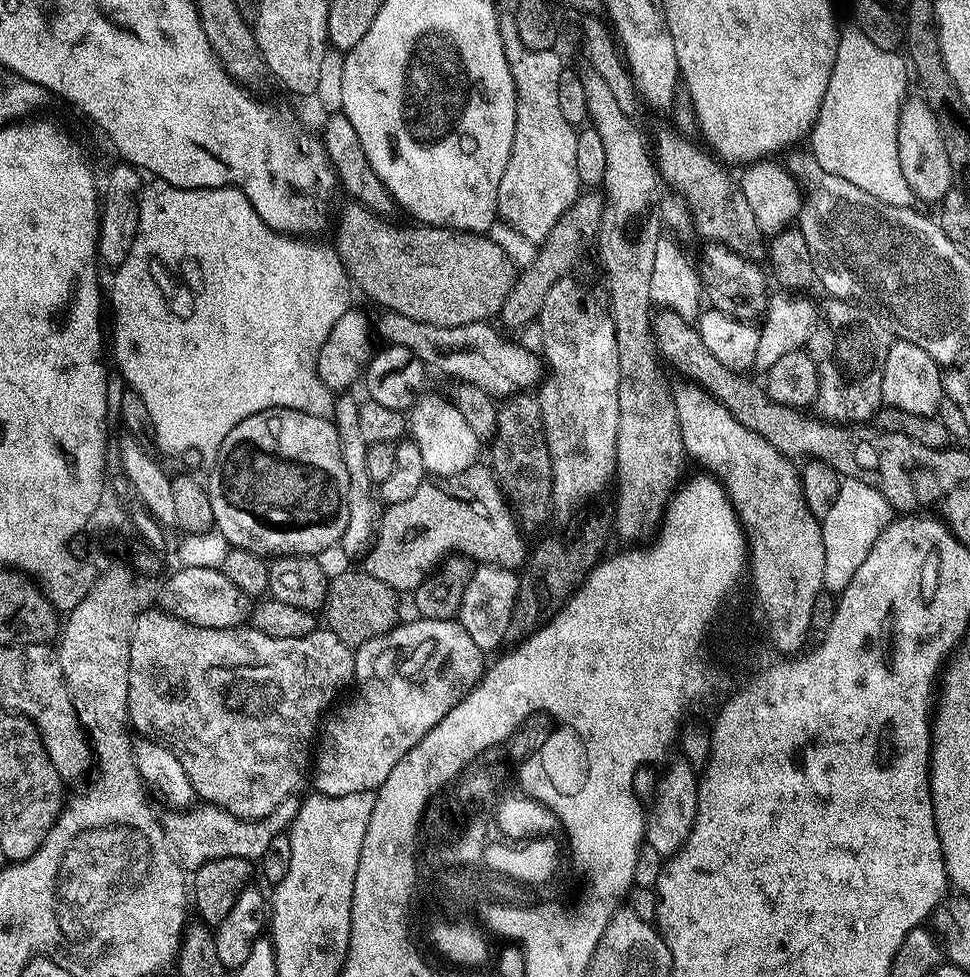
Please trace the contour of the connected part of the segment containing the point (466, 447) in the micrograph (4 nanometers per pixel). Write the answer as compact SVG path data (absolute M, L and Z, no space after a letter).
M425 394L410 409L410 436L416 441L418 451L422 454L425 473L436 478L451 478L472 464L477 463L476 456L482 448L482 442L474 436L474 431L466 426L466 419L456 408L451 399L443 400L440 396Z

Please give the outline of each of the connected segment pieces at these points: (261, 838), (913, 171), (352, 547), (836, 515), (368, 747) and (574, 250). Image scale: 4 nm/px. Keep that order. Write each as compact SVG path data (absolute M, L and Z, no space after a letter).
M287 796L269 816L263 816L260 820L240 820L234 814L207 802L199 806L201 808L192 808L189 812L163 817L162 820L180 867L185 870L198 869L206 862L218 858L246 858L253 862L259 861L260 856L266 854L270 842L274 842L276 835L291 825L292 819L298 814L301 801L296 796Z
M908 98L901 104L896 145L900 169L906 182L910 182L910 190L916 195L917 201L943 200L945 194L954 187L954 177L944 141L944 131L940 128L940 119L923 98Z
M340 394L335 397L336 414L334 423L340 435L342 456L346 462L346 472L350 478L346 501L348 521L346 522L346 530L342 534L338 548L339 551L344 551L348 556L357 556L357 558L360 558L367 553L376 534L378 527L378 508L376 512L376 504L378 505L378 500L374 495L372 479L366 470L366 450L368 449L368 443L366 442L366 438L362 438L362 429L360 423L358 423L360 404L354 397L348 395L352 394Z
M841 479L836 500L822 513L821 528L826 546L826 567L823 570L824 587L833 594L839 594L849 585L858 568L866 560L881 532L892 523L894 509L882 498L874 486L866 486L861 480Z
M412 618L409 624L400 622L384 636L374 637L357 647L354 655L356 693L349 704L341 703L323 721L318 736L314 776L316 772L315 791L321 796L376 792L380 789L382 782L390 778L390 770L394 770L402 757L418 746L418 742L422 742L422 738L426 738L426 734L430 734L430 730L434 730L434 726L438 726L438 722L442 722L454 706L458 706L458 702L484 677L486 671L485 653L474 646L474 638L470 638L456 620Z
M581 191L576 201L562 214L562 218L558 218L554 230L550 230L550 234L546 234L546 238L539 241L537 248L540 249L537 250L536 257L517 275L506 302L502 302L498 320L508 328L524 328L531 320L533 323L539 317L542 302L546 302L546 294L550 294L550 286L561 283L567 277L564 275L579 260L584 236L595 237L599 233L603 209L604 198L599 191Z

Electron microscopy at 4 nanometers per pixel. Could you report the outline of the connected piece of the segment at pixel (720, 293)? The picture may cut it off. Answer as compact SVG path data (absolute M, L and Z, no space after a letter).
M708 242L703 246L705 248L700 256L700 264L698 260L698 271L707 303L719 312L730 314L739 320L755 321L768 306L770 289L768 289L769 281L766 279L765 269L751 264L748 261L751 259L745 253L736 252L735 249L728 248L724 244Z

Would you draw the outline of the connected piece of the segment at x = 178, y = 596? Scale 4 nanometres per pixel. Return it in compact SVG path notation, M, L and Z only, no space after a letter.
M177 567L175 571L160 588L159 607L167 615L199 628L234 628L245 623L246 597L219 568Z

